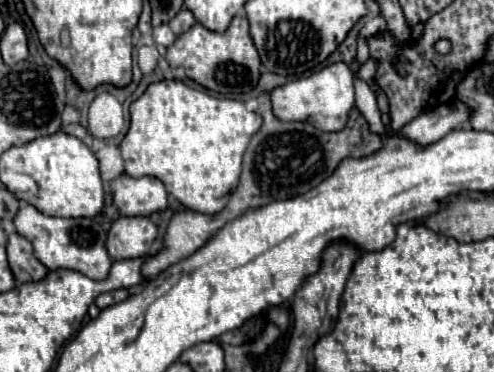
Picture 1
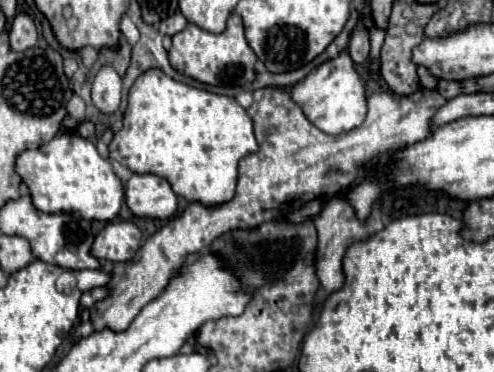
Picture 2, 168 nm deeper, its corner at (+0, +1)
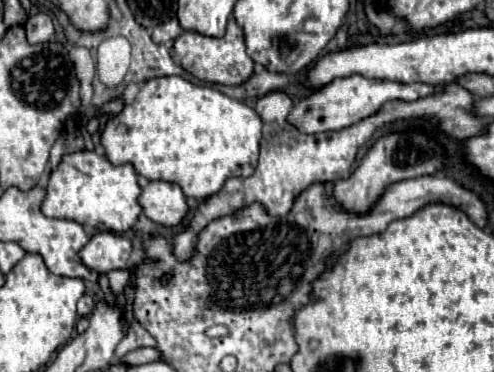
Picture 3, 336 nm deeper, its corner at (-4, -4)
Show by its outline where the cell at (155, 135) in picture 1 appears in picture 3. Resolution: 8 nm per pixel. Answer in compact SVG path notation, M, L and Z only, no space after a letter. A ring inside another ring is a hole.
M153 77L143 83L135 101L127 105L117 117L111 117L101 133L101 145L107 159L113 165L133 165L135 173L157 181L177 183L185 197L197 201L207 199L219 193L227 179L231 177L249 177L259 159L259 141L261 141L261 117L253 107L231 99L211 87L193 85L181 77Z

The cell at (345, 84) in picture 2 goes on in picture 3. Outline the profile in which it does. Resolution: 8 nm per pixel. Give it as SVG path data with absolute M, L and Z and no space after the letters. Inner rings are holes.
M363 75L339 77L339 79L333 79L331 83L323 85L321 89L313 91L311 95L303 97L289 113L289 121L301 133L309 133L309 135L325 133L325 131L341 131L345 127L359 123L361 119L369 117L371 113L379 111L379 107L387 101L393 101L393 99L417 101L421 97L429 97L429 95L441 93L441 91L445 91L445 85L427 85L427 83L403 85L403 83L395 83L395 81L371 81Z

